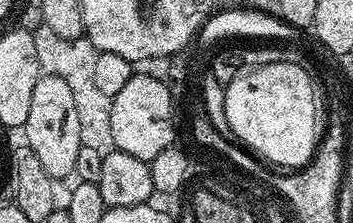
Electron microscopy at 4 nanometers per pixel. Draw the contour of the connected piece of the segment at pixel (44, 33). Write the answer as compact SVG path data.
M38 26L33 31L35 53L39 57L42 68L59 69L59 74L71 85L71 93L75 97L75 110L79 112L79 137L81 145L87 149L99 149L101 155L115 150L115 137L111 137L111 105L112 98L102 93L99 85L95 85L95 57L98 50L91 40L84 37L79 39L64 39L59 33L51 33L47 26Z

